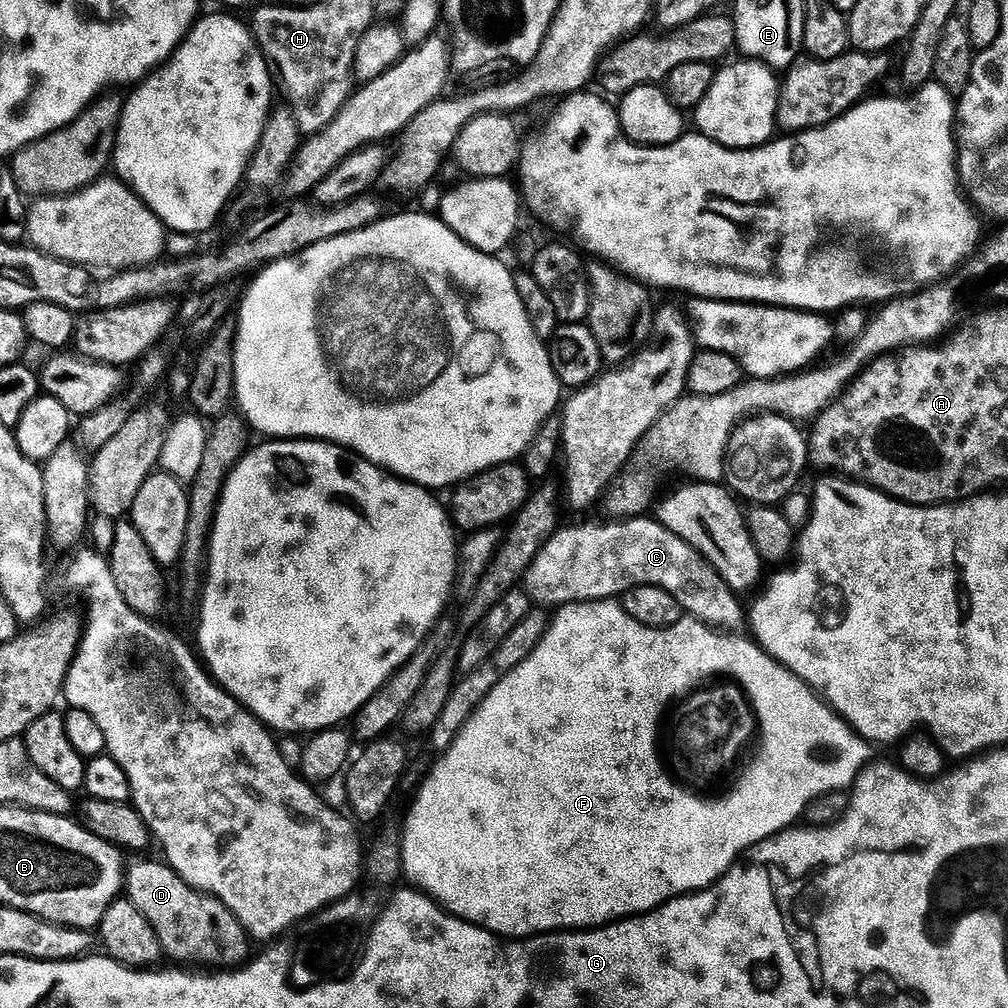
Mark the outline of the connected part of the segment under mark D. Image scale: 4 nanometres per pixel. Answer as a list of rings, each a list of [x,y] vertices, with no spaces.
[[[144,860],[126,870],[126,896],[153,927],[163,951],[176,962],[197,960],[197,965],[212,966],[212,956],[224,952],[227,958],[236,948],[250,948],[250,937],[230,909],[212,895],[188,885],[167,863]]]

